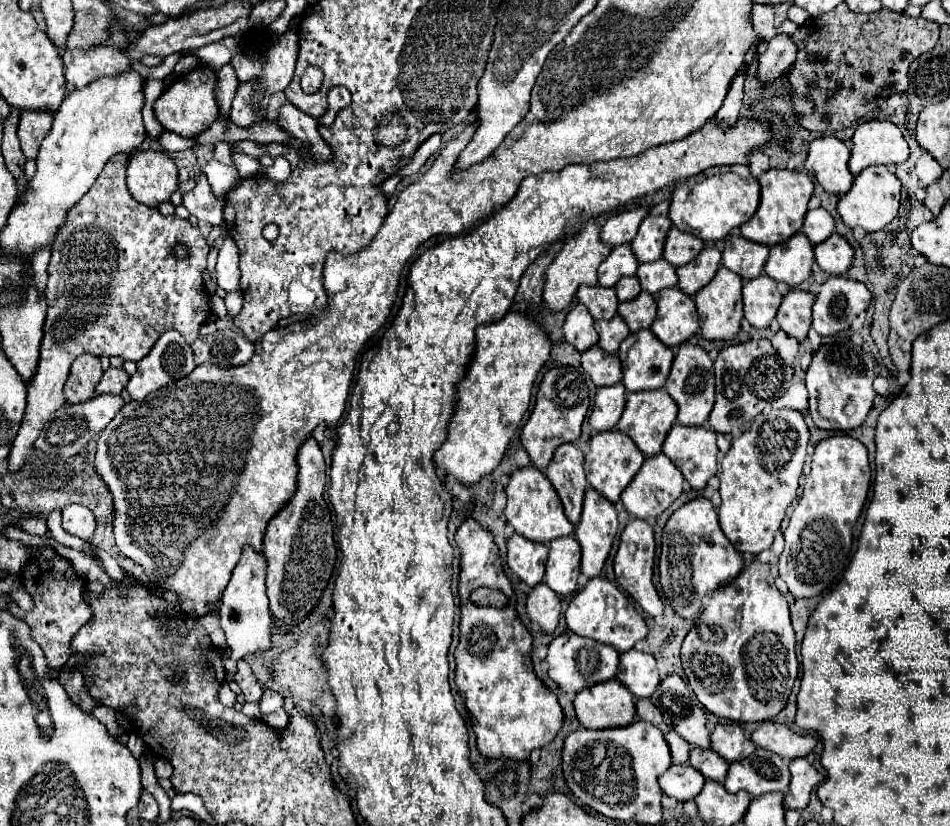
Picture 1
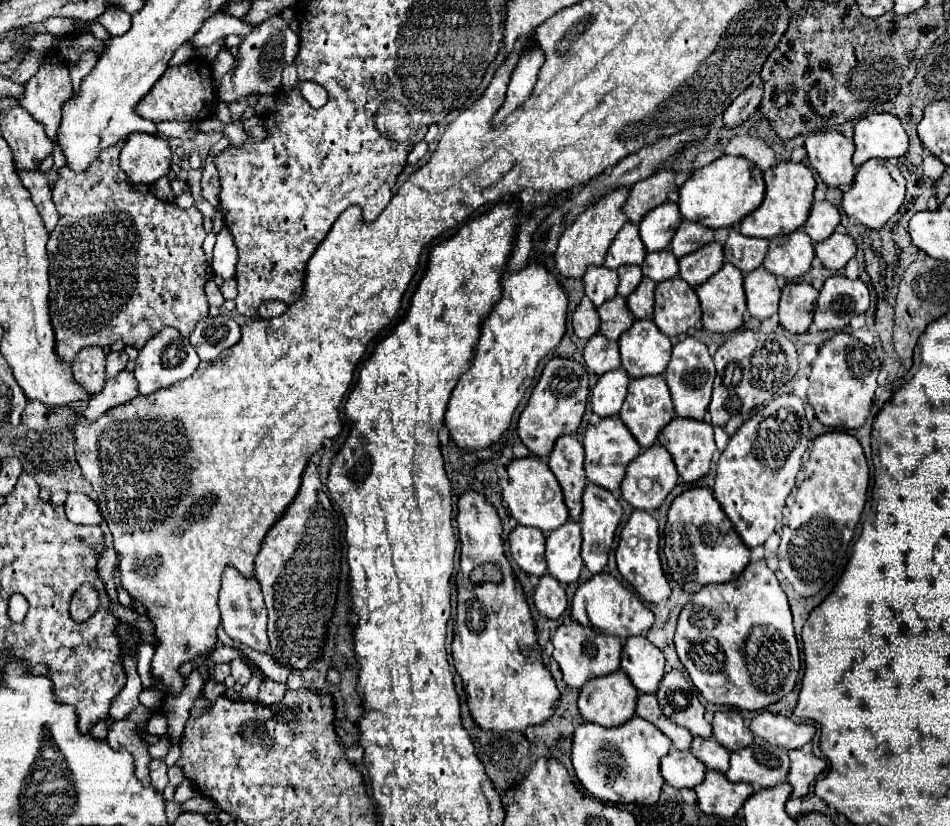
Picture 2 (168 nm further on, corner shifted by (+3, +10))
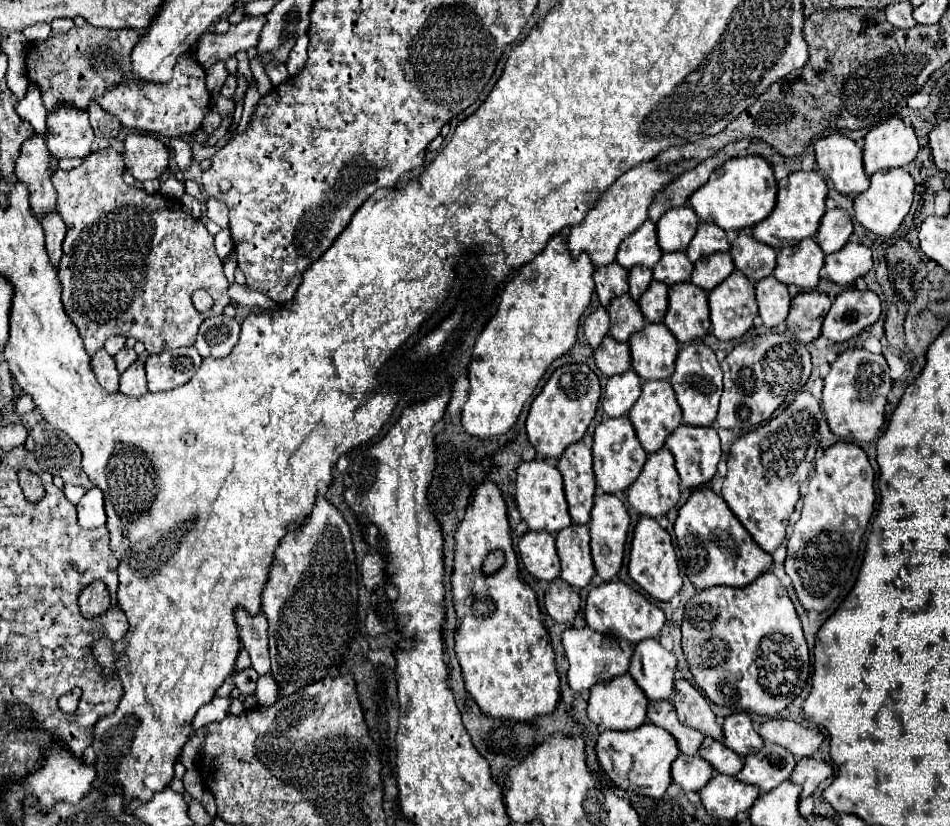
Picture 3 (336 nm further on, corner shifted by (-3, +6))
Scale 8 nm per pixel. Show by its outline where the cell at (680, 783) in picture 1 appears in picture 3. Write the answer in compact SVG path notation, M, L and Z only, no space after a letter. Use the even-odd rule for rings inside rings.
M679 755L673 761L671 775L673 781L681 785L685 793L689 793L689 791L699 791L703 785L707 785L707 781L713 775L713 767L705 763L705 759L701 759L699 755Z

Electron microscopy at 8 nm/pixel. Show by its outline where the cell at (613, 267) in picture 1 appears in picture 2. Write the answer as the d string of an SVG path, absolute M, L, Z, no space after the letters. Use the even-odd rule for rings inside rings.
M625 223L621 227L621 233L613 239L603 265L609 269L619 269L621 265L641 265L643 259L645 245L639 237L639 227Z

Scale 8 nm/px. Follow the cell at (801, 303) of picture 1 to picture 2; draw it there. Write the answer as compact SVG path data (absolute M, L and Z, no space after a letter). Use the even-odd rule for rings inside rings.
M805 281L787 283L783 287L779 303L779 319L789 333L805 333L809 329L817 295L819 293Z

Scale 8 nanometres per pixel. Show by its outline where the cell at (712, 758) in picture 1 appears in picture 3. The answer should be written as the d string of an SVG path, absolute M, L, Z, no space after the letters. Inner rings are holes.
M705 737L703 745L699 749L699 755L705 761L709 761L715 771L725 773L725 775L737 775L743 767L743 757L741 755L727 749L723 745L723 741L717 741L717 739L711 739L711 737Z

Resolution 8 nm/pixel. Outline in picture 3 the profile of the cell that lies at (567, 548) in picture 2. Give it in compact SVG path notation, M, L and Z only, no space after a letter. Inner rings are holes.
M571 525L561 529L555 537L555 543L561 559L561 579L571 587L587 587L595 575L587 525Z

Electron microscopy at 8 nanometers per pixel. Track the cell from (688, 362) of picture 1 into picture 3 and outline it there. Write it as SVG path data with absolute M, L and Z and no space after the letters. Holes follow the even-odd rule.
M705 343L685 345L675 361L675 373L671 375L671 385L683 409L683 423L699 427L713 425L723 392L723 372L711 347L707 347Z

